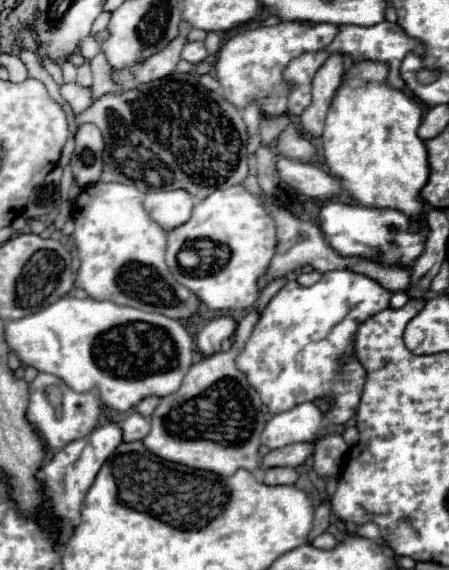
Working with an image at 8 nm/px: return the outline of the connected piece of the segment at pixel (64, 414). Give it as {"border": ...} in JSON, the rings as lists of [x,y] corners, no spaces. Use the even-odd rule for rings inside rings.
{"border":[[[39,373],[37,379],[31,383],[31,403],[27,411],[27,419],[33,423],[33,427],[41,433],[41,437],[47,441],[47,447],[51,449],[63,449],[67,443],[81,439],[93,431],[97,425],[101,413],[101,401],[97,399],[97,391],[91,393],[75,393],[73,389],[65,387],[65,383],[49,373]],[[57,389],[61,401],[53,403],[49,397],[49,391]]]}

